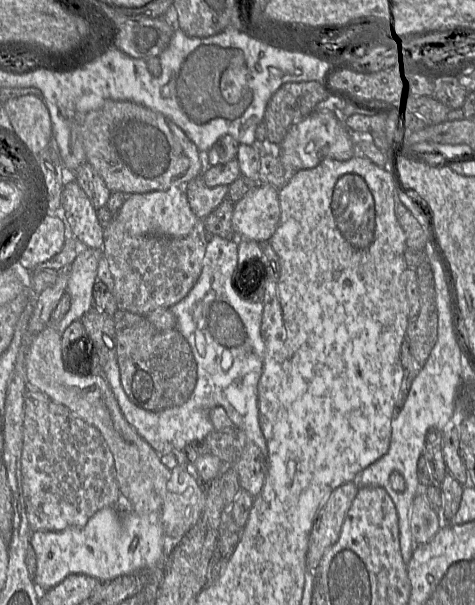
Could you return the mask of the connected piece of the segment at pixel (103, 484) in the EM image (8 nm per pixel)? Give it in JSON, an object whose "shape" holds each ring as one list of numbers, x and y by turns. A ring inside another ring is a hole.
{"shape":[[28,388,24,400,22,478,31,532,83,527,97,511,122,501,113,456,101,433,34,388]]}

